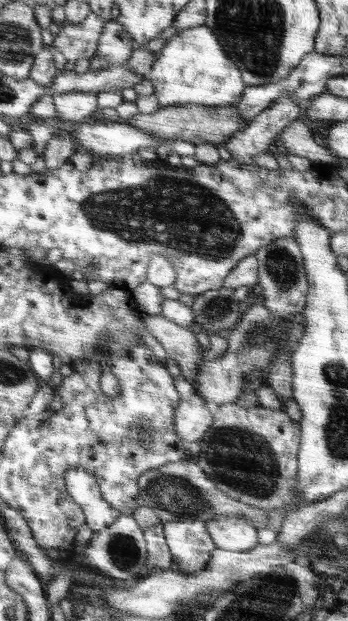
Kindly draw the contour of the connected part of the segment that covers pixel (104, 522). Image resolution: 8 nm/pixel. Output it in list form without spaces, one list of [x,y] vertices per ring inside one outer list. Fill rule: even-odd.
[[[83,468],[69,469],[65,473],[67,493],[81,506],[85,515],[85,524],[93,533],[107,529],[120,516],[113,506],[102,497],[99,486],[93,476]]]

